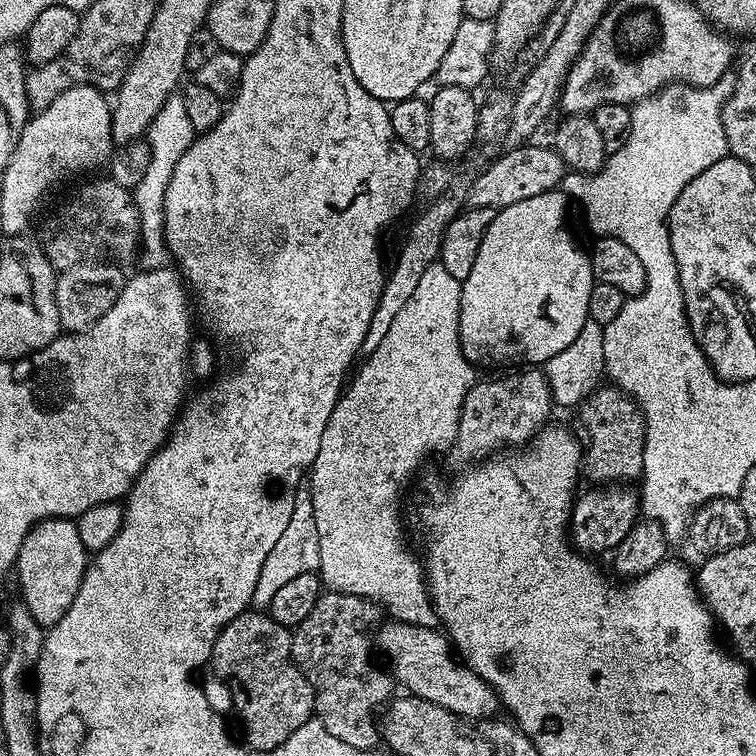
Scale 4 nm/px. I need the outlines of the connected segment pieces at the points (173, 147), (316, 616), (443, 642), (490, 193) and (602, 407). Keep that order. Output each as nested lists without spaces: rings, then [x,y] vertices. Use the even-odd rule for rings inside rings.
[[[174,94],[162,106],[162,110],[152,119],[146,133],[146,143],[151,150],[150,166],[146,166],[146,174],[142,182],[134,189],[136,205],[140,211],[140,248],[138,261],[143,271],[162,270],[169,267],[170,257],[168,247],[164,241],[164,199],[166,186],[170,186],[170,174],[174,174],[174,166],[178,166],[178,158],[186,154],[192,141],[196,139],[197,130],[190,124],[186,114],[185,103],[180,94]],[[144,252],[144,253],[143,253]]]
[[[325,591],[318,598],[318,602],[314,602],[314,610],[310,610],[310,614],[306,614],[306,618],[302,618],[302,622],[297,624],[292,632],[292,661],[300,667],[302,674],[310,682],[310,686],[314,690],[316,695],[316,710],[314,713],[315,719],[322,722],[322,726],[326,726],[326,730],[330,730],[330,734],[334,734],[334,738],[338,738],[338,742],[346,742],[346,746],[354,746],[355,748],[363,748],[365,750],[371,750],[377,743],[378,745],[382,740],[382,732],[378,727],[378,713],[393,699],[394,680],[387,671],[384,672],[380,668],[376,668],[376,664],[372,661],[372,648],[374,652],[374,640],[370,635],[368,636],[367,628],[372,623],[375,625],[377,621],[381,619],[381,609],[377,605],[373,604],[370,600],[363,600],[360,596],[351,596],[350,594],[342,594],[341,592]]]
[[[395,618],[389,621],[389,624],[379,625],[380,633],[375,633],[374,640],[379,651],[381,648],[385,658],[392,663],[391,675],[399,687],[400,684],[404,687],[401,689],[405,693],[434,702],[434,706],[442,706],[442,710],[453,712],[458,718],[469,716],[472,720],[491,721],[491,716],[501,711],[496,691],[457,659],[447,635],[436,628],[419,628],[417,624],[403,624]]]
[[[537,142],[523,146],[512,146],[505,156],[500,156],[468,189],[468,204],[474,208],[495,208],[514,206],[522,198],[534,198],[534,194],[550,192],[561,187],[566,175],[564,160],[556,153],[555,147],[543,148]]]
[[[615,386],[597,387],[595,392],[584,399],[584,403],[579,405],[580,424],[584,427],[584,432],[588,435],[586,440],[586,476],[596,480],[597,485],[604,486],[609,482],[632,482],[639,481],[644,475],[644,414],[632,397],[620,391]]]

